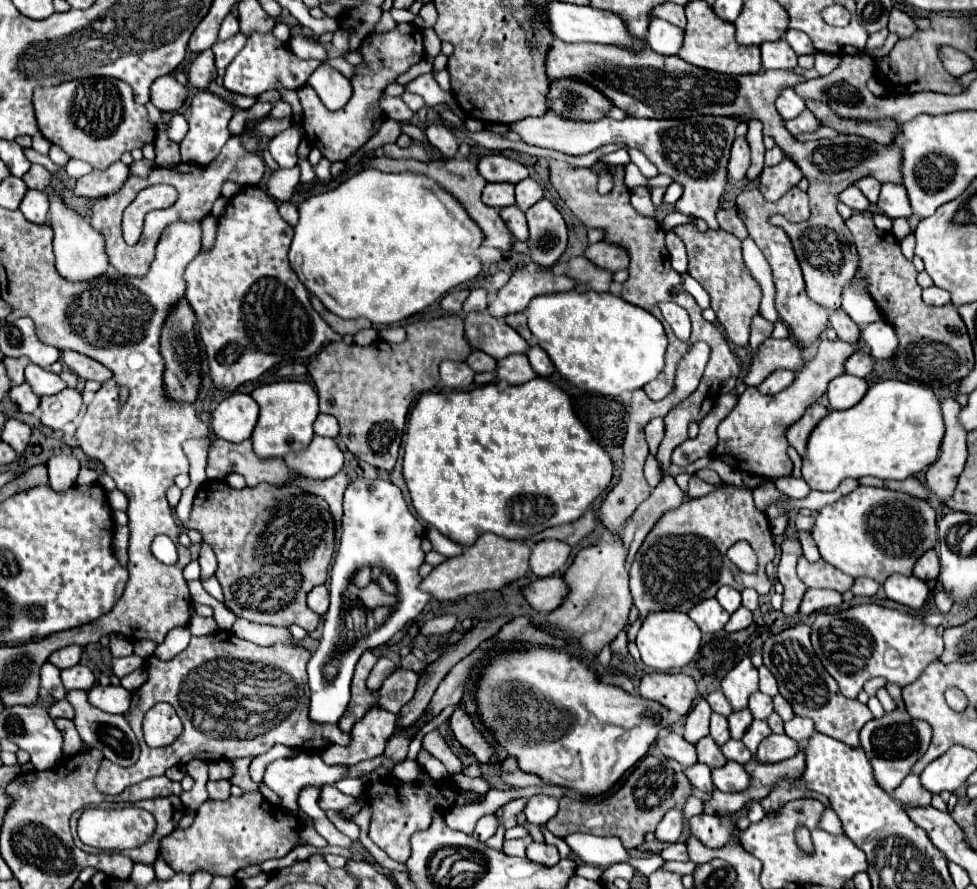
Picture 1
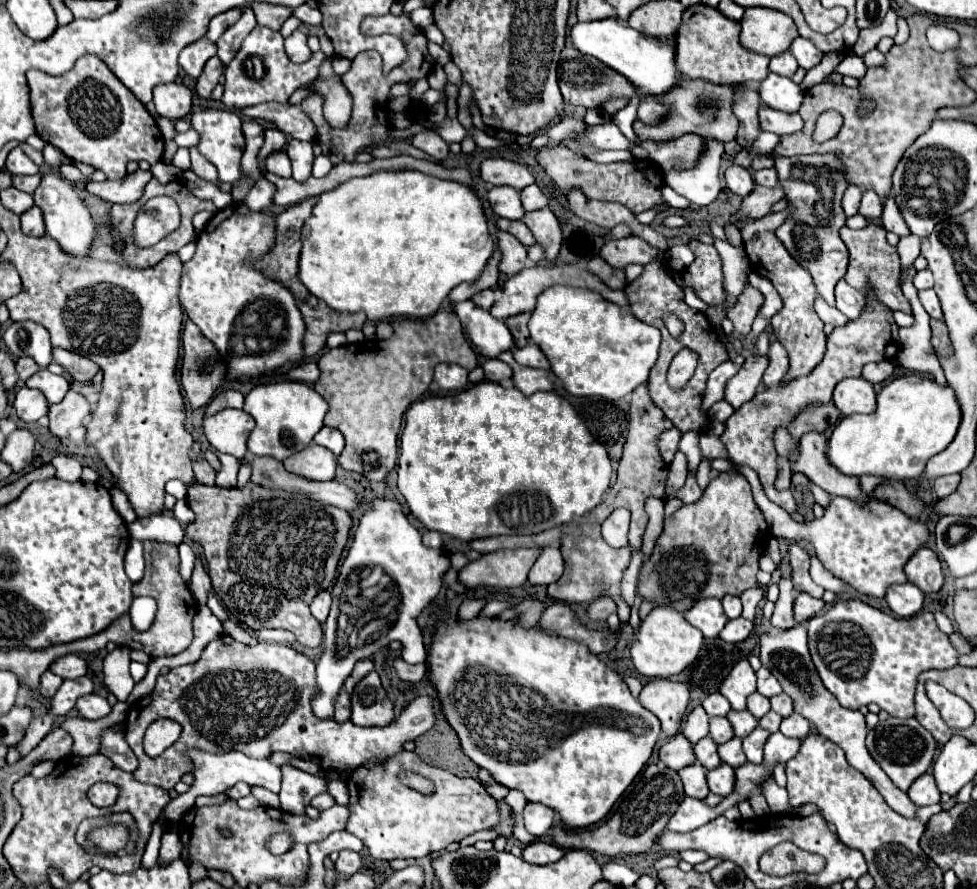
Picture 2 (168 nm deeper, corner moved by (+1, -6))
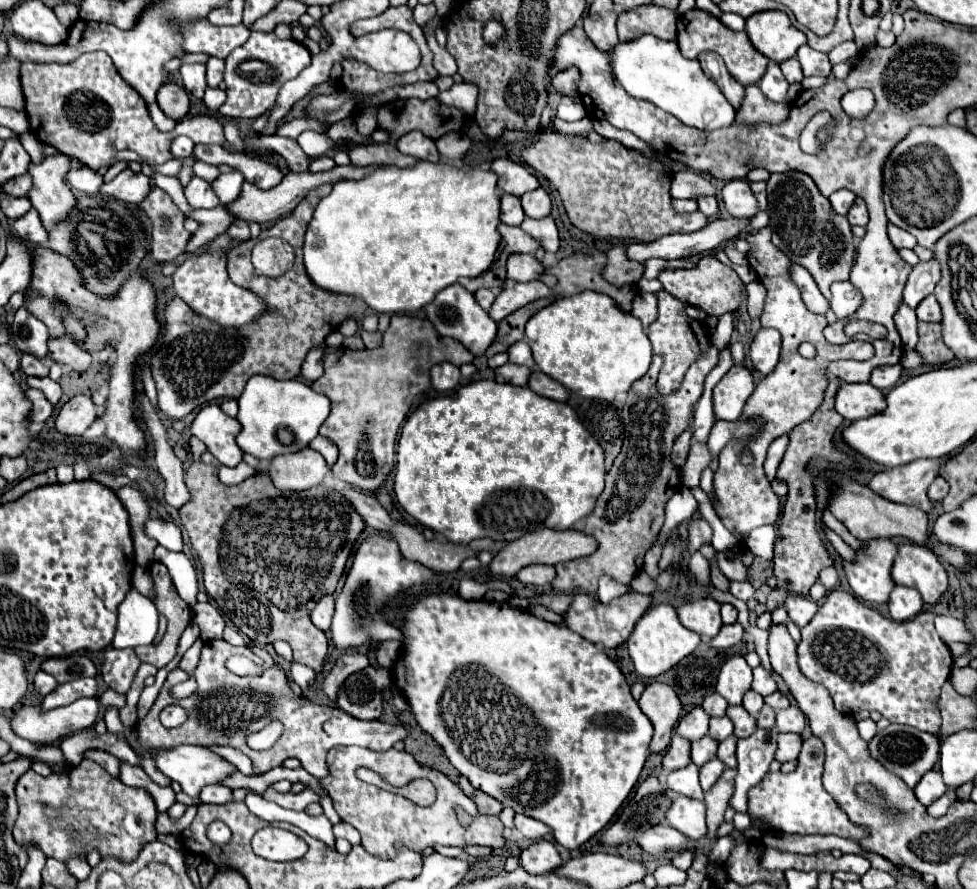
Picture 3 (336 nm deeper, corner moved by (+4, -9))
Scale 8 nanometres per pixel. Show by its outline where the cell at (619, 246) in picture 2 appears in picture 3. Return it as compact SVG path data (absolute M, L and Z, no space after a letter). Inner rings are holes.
M713 219L707 227L695 233L671 233L663 235L651 243L631 243L627 253L633 261L645 263L647 259L679 259L689 255L703 255L715 251L721 243L729 241L741 229L747 227L749 221L731 219Z

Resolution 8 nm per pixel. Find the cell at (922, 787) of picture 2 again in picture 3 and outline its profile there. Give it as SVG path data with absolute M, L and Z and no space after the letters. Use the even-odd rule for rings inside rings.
M929 771L923 775L923 779L915 787L915 795L923 805L931 805L947 791L947 785L943 783L943 777L939 771Z

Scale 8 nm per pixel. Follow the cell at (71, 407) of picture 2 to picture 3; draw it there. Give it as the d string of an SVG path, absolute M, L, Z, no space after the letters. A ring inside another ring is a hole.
M77 395L69 399L57 417L57 429L67 435L81 435L97 419L95 403L89 395Z

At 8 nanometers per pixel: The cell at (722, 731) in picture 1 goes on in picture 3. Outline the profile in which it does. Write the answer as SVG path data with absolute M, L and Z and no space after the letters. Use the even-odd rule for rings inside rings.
M711 717L711 725L709 725L709 735L715 741L723 741L725 737L729 737L733 733L733 723L729 717Z

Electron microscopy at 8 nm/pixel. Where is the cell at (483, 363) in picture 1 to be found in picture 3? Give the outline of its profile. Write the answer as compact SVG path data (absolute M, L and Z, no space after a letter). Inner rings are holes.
M507 363L499 369L495 369L495 373L499 375L499 379L511 383L511 385L519 385L519 387L525 387L533 369L529 367L521 367L521 365L513 365L513 363Z

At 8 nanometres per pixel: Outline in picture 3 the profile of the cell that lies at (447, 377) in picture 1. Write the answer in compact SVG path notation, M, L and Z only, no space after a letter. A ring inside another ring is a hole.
M439 363L431 367L431 383L437 391L449 391L459 383L459 367L451 363Z

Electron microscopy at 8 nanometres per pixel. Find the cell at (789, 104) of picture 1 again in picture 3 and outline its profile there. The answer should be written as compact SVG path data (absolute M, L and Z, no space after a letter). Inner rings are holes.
M769 61L769 67L765 71L765 75L761 77L759 81L759 87L763 91L763 95L775 103L785 103L785 97L787 97L787 79L783 77L781 69L779 69L779 63L775 61Z

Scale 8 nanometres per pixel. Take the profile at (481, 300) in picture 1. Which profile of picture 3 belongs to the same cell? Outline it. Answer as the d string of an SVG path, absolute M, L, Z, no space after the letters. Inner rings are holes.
M479 289L479 291L475 291L475 299L485 311L489 311L493 301L495 301L495 293L491 289Z

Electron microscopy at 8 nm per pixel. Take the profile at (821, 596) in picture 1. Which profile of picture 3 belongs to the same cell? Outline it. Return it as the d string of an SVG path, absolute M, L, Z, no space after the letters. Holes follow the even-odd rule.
M789 595L785 599L785 609L791 617L791 621L797 625L797 627L805 627L813 615L817 613L819 609L819 603L813 601L811 597L803 597L803 595Z

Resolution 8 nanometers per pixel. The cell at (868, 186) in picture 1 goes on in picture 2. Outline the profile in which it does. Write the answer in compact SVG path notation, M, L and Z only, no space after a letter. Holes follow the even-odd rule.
M864 190L862 192L862 202L860 202L860 214L864 218L876 220L882 214L882 198L874 190Z

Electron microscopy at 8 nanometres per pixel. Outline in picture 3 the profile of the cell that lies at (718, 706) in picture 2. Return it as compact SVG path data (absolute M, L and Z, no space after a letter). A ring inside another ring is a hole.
M711 693L709 697L703 699L701 707L705 709L705 713L709 713L711 717L723 717L725 709L727 709L727 701L719 695L719 693Z

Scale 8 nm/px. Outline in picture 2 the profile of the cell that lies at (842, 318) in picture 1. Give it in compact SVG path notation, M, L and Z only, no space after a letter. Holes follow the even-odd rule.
M818 296L818 300L816 300L816 314L822 318L822 322L832 324L834 328L838 328L838 326L846 326L846 324L848 324L848 318L846 318L838 308L828 306L820 296Z

